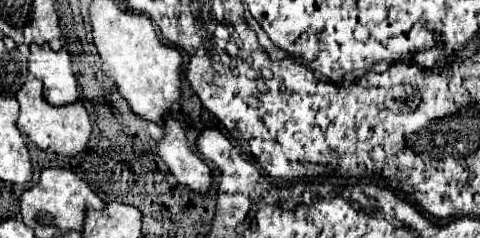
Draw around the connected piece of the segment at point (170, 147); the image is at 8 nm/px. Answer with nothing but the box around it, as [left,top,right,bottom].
[158,118,212,194]

